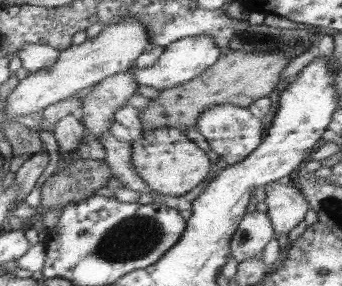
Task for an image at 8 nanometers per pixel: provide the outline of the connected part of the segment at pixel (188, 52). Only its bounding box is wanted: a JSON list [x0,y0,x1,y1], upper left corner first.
[129,36,222,91]

